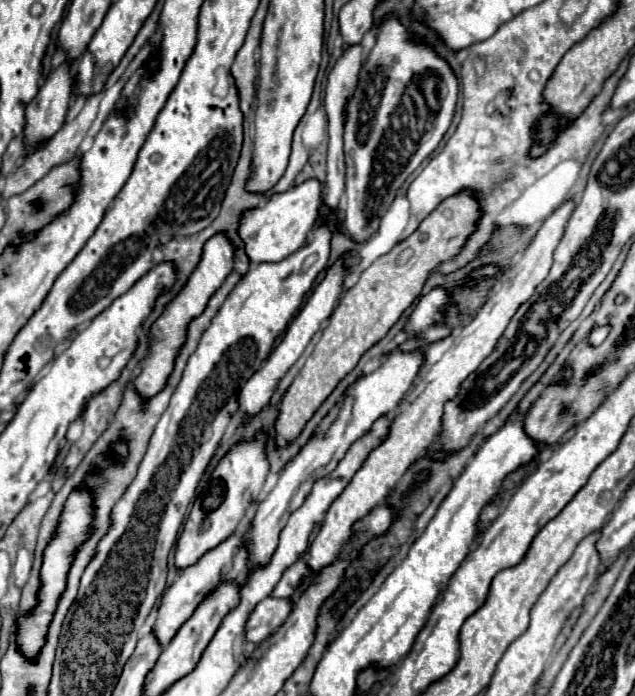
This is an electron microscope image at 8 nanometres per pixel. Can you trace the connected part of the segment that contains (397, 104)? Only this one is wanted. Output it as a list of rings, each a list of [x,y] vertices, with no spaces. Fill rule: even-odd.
[[[389,18],[379,26],[377,42],[361,70],[359,86],[353,100],[347,106],[345,122],[345,162],[347,162],[347,210],[345,230],[353,242],[365,242],[379,228],[383,214],[395,200],[397,190],[405,178],[439,146],[445,136],[459,94],[457,76],[451,72],[445,60],[441,60],[429,46],[417,46],[411,42],[405,26],[397,18]]]

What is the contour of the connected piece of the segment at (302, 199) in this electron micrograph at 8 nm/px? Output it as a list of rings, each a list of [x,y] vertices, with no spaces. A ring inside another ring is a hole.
[[[305,180],[303,184],[297,184],[287,192],[273,194],[265,206],[249,210],[241,216],[239,236],[243,238],[247,256],[253,264],[281,262],[305,244],[307,232],[315,226],[315,220],[319,216],[319,206],[323,202],[321,188],[323,186],[319,180]]]

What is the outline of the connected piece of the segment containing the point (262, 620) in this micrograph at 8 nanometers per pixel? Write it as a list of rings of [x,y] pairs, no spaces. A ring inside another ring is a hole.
[[[269,596],[261,600],[245,624],[247,640],[253,644],[259,644],[265,638],[269,638],[285,622],[291,610],[293,610],[291,598],[271,598]]]

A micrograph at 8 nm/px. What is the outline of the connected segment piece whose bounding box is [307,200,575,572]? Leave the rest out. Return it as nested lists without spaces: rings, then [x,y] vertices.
[[[567,200],[561,208],[557,208],[543,222],[543,226],[537,232],[537,236],[533,238],[531,246],[503,274],[499,284],[495,284],[495,288],[489,294],[487,304],[477,312],[477,316],[471,320],[471,324],[461,328],[457,332],[457,336],[453,338],[453,346],[443,354],[443,358],[439,362],[435,362],[435,366],[423,370],[423,374],[417,378],[413,390],[409,390],[407,398],[401,402],[401,406],[393,414],[393,424],[391,424],[387,440],[369,454],[363,468],[357,470],[357,474],[353,476],[349,486],[343,490],[343,494],[331,504],[317,538],[313,540],[313,544],[309,548],[311,558],[307,560],[307,564],[311,566],[313,572],[321,570],[323,566],[335,562],[341,556],[341,552],[347,548],[347,542],[351,538],[351,526],[359,518],[369,514],[377,504],[381,504],[385,500],[387,492],[405,474],[405,470],[429,448],[435,434],[439,432],[443,404],[447,400],[455,398],[459,384],[483,362],[483,358],[487,358],[487,354],[491,354],[499,336],[507,328],[507,322],[511,320],[511,314],[515,314],[515,310],[523,302],[527,302],[527,298],[531,298],[531,294],[535,292],[535,286],[539,286],[539,282],[543,282],[543,278],[549,274],[549,268],[553,262],[553,250],[563,238],[565,224],[567,224],[573,208],[575,208],[575,202]]]

